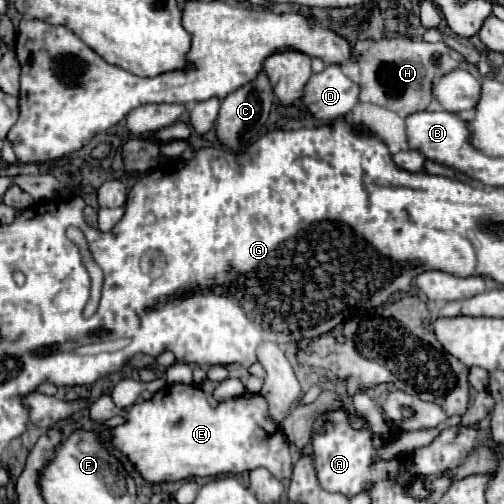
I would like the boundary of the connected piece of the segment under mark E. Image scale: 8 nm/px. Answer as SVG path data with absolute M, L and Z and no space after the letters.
M174 383L166 385L152 399L134 403L130 409L120 409L114 405L110 395L98 397L90 405L92 421L104 421L112 415L122 415L126 421L120 427L114 427L110 437L112 445L130 459L130 463L138 469L142 479L148 483L164 483L164 481L180 481L188 477L212 477L212 475L236 475L242 471L252 471L256 467L266 467L276 479L290 479L292 461L290 461L290 443L286 441L278 423L268 417L268 405L262 395L240 395L236 399L228 399L222 403L210 401L210 395L194 385Z

